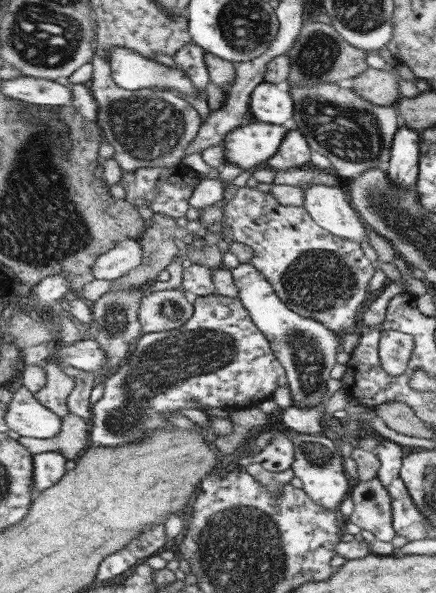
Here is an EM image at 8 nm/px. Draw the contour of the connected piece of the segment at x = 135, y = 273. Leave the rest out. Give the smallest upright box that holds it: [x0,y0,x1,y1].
[110,212,180,290]

